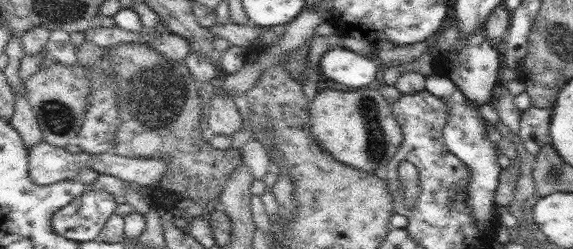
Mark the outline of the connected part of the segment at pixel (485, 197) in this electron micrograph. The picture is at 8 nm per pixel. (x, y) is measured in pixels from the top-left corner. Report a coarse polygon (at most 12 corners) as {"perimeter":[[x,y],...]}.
{"perimeter":[[427,75],[449,108],[445,146],[467,166],[469,214],[487,226],[501,165],[486,120],[455,82]]}

